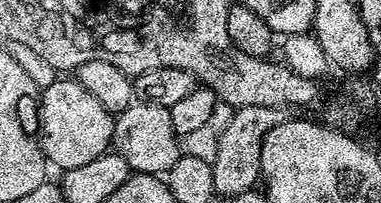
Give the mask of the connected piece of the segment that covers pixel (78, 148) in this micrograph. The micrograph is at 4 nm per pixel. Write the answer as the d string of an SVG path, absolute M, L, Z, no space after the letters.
M58 77L52 85L44 88L40 95L38 104L38 133L42 145L42 154L46 156L51 164L60 167L63 172L80 165L85 165L96 160L101 155L109 152L114 138L114 115L88 89L84 89L78 84L77 78Z

